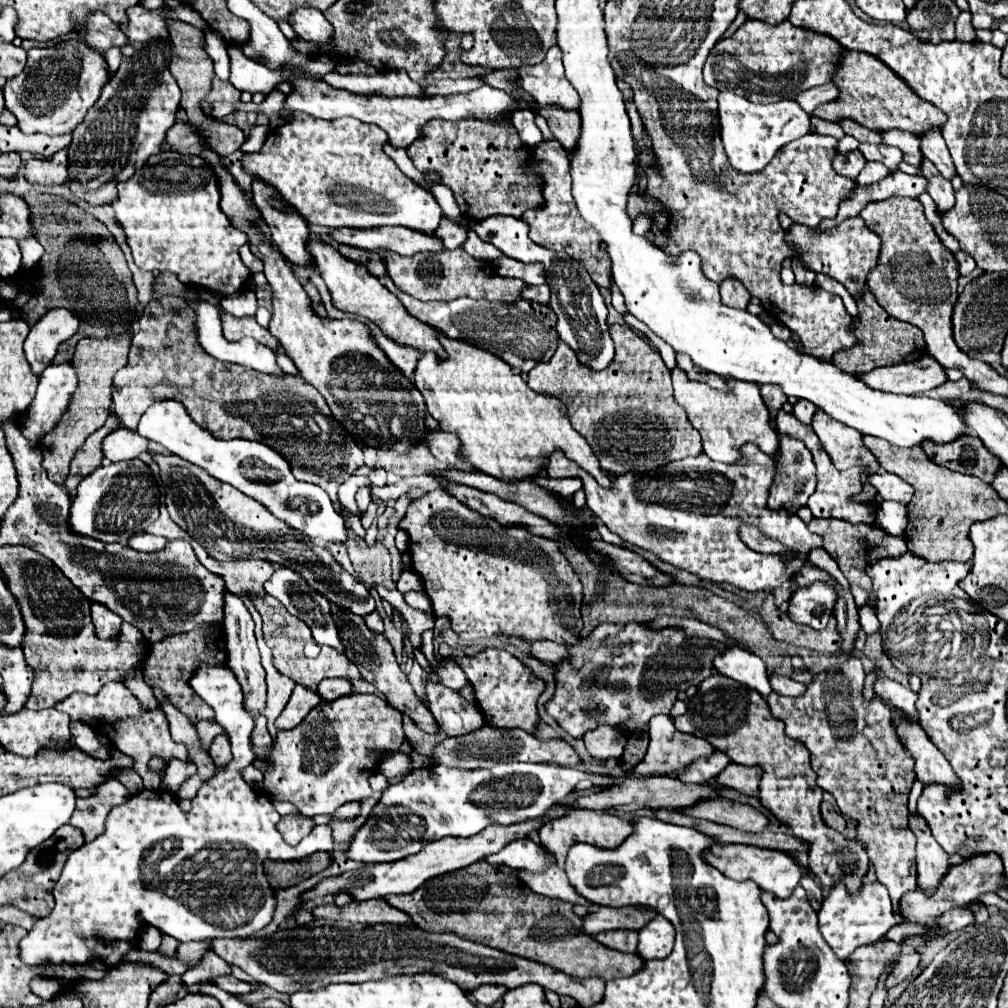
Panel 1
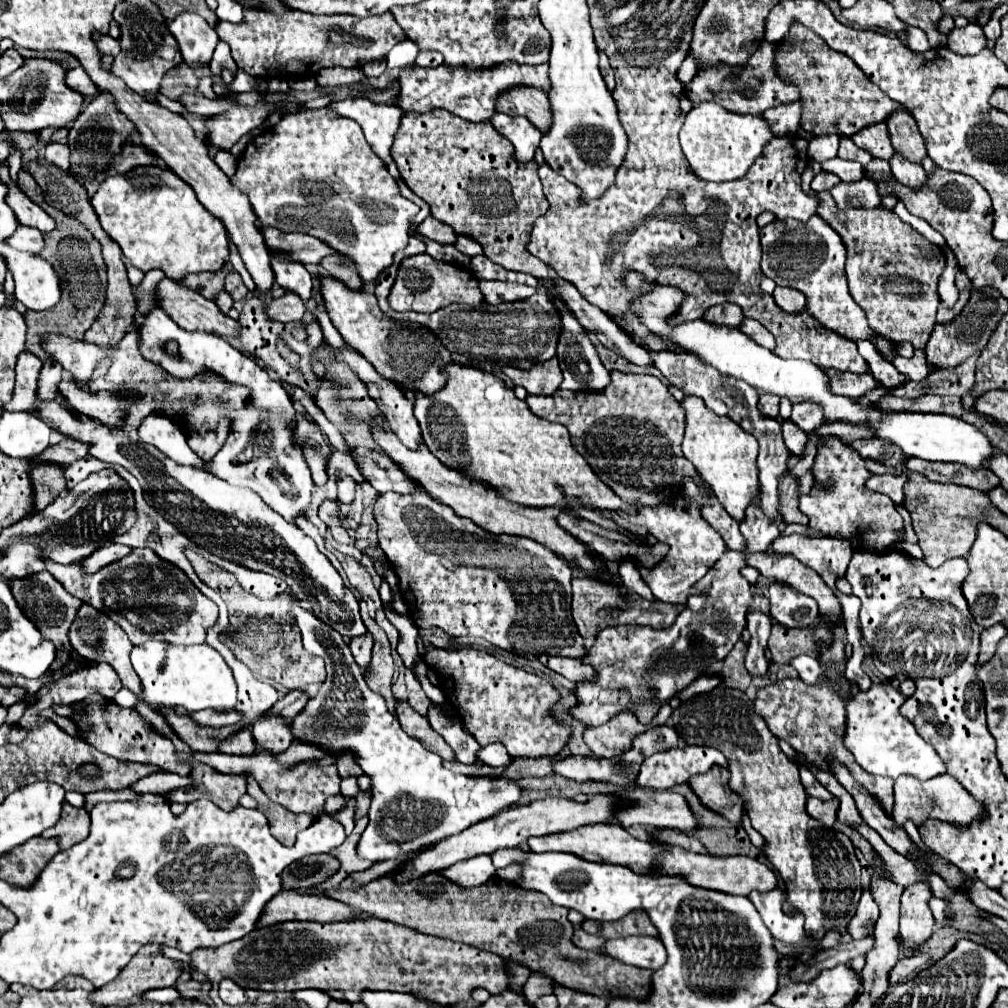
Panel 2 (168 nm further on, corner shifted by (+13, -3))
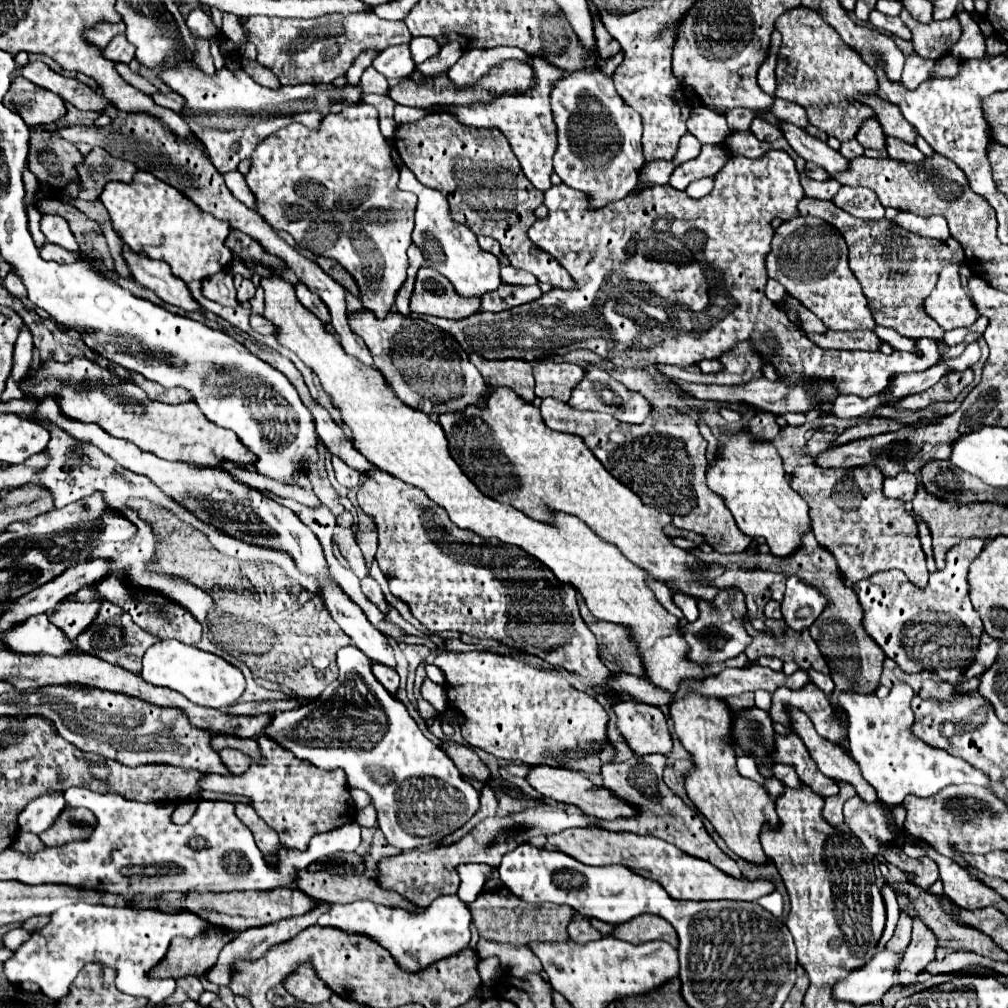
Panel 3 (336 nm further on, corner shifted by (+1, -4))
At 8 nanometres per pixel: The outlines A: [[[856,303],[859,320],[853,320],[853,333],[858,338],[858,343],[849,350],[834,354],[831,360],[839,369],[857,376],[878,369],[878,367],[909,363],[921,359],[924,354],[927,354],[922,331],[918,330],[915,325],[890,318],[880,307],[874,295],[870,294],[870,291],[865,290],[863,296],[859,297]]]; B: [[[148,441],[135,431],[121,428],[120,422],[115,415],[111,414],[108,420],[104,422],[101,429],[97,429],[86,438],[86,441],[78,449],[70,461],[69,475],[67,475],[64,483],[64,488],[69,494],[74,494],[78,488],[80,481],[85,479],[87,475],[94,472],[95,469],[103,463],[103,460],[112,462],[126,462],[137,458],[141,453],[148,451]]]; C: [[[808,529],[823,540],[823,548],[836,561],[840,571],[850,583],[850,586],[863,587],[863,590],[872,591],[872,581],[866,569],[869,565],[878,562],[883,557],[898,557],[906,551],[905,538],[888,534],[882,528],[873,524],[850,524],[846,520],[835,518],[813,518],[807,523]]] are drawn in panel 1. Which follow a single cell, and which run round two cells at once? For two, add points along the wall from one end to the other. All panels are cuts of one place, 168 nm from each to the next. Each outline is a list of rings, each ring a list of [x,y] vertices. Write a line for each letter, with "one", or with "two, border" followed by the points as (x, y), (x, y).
A: one
B: two, border (120, 428), (112, 430), (101, 441), (100, 450), (105, 459)
C: one

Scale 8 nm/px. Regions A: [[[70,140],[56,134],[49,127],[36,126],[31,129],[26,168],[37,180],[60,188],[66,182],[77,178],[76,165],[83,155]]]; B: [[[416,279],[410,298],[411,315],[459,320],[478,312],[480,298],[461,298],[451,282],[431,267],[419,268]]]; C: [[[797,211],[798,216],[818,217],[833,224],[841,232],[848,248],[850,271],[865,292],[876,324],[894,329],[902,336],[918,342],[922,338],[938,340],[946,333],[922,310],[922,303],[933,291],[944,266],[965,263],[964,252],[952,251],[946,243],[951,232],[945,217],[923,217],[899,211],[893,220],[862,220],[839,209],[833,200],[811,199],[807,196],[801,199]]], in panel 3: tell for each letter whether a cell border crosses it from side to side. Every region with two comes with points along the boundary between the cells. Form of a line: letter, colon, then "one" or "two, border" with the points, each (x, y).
A: one
B: one
C: two, border (890, 222), (921, 236), (937, 238), (945, 242)

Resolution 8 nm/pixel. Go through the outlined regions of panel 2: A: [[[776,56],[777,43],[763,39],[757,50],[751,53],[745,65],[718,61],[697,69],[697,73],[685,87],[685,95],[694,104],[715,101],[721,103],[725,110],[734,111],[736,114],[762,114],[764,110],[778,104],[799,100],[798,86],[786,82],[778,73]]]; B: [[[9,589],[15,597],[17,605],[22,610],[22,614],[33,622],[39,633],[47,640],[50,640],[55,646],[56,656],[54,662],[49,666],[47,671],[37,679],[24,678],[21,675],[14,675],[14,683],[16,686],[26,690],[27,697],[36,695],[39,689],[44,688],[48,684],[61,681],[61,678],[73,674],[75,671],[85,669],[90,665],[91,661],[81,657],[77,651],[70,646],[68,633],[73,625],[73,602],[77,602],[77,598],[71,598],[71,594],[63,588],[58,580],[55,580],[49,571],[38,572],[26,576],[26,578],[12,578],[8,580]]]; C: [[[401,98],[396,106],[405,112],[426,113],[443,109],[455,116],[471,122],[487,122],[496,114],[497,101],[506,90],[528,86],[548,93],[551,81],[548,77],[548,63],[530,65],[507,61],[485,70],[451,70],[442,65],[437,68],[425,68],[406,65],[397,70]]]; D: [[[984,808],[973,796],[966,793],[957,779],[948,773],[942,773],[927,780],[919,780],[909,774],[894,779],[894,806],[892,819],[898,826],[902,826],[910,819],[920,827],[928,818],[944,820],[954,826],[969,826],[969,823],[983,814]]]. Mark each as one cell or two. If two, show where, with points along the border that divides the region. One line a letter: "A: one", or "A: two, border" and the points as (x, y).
A: one
B: one
C: one
D: one

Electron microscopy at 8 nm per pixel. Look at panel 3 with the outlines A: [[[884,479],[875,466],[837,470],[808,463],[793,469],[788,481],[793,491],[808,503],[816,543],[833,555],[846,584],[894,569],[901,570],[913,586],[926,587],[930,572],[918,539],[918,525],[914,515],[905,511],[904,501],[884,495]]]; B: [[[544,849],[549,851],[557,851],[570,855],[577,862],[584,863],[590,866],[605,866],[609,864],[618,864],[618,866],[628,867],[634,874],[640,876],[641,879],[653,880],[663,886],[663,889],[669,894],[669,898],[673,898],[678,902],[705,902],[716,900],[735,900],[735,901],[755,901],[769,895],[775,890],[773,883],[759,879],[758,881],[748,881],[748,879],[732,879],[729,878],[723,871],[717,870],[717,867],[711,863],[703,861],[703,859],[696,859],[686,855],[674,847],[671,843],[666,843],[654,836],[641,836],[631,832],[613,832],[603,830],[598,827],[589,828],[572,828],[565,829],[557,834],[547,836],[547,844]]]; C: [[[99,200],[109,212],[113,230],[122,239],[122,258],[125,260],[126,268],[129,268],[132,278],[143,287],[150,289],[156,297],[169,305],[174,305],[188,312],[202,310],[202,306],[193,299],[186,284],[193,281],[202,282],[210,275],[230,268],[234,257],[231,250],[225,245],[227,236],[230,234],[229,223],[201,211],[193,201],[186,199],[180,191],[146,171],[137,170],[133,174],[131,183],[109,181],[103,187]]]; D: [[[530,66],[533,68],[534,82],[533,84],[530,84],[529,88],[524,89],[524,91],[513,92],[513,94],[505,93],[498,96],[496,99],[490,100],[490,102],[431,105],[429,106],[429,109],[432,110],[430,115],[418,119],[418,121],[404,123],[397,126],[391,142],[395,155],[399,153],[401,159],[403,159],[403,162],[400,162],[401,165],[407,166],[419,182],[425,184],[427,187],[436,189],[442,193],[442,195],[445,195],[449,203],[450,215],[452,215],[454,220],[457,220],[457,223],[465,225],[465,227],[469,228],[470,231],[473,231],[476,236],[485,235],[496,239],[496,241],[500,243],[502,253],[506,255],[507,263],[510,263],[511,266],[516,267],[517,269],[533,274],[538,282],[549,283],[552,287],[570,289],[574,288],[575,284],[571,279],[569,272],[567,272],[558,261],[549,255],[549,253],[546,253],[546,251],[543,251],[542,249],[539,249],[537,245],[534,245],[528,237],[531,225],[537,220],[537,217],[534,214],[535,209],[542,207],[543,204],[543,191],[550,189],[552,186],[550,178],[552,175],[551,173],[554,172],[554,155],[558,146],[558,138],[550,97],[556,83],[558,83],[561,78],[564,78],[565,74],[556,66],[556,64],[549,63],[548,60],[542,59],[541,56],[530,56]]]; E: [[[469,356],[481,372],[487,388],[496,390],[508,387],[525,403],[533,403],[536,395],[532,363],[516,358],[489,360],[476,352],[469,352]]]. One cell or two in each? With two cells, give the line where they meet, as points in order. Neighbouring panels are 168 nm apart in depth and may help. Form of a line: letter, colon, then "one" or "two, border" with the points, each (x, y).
A: one
B: one
C: two, border (123, 244), (126, 244), (139, 254), (163, 261), (170, 271), (185, 284)
D: two, border (432, 112), (446, 112), (467, 126), (497, 129), (507, 139), (524, 176), (542, 191)
E: one

